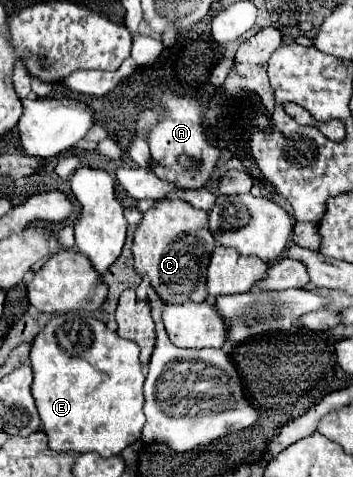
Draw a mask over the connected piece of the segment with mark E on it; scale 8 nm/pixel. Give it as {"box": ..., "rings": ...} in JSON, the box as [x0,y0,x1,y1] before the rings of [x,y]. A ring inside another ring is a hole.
{"box":[30,314,146,458],"rings":[[[62,314],[52,318],[42,332],[36,334],[30,350],[34,384],[32,396],[36,400],[42,428],[48,434],[48,444],[56,452],[98,452],[104,458],[120,454],[126,446],[134,444],[140,438],[140,430],[146,422],[144,415],[144,386],[145,375],[142,364],[138,360],[140,348],[138,344],[120,338],[116,332],[108,330],[108,326],[96,318],[84,318],[80,314]],[[60,342],[74,342],[76,350],[64,350]]]}

